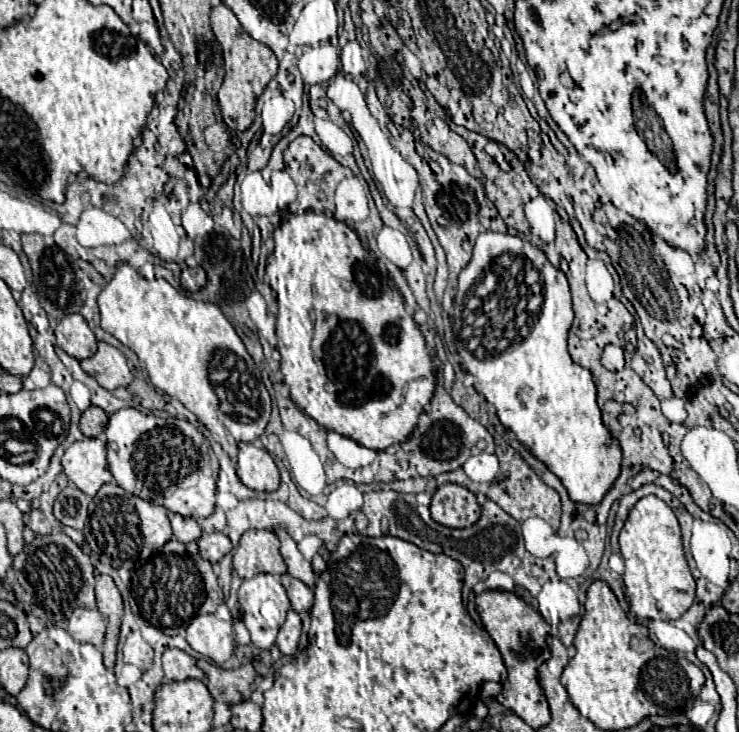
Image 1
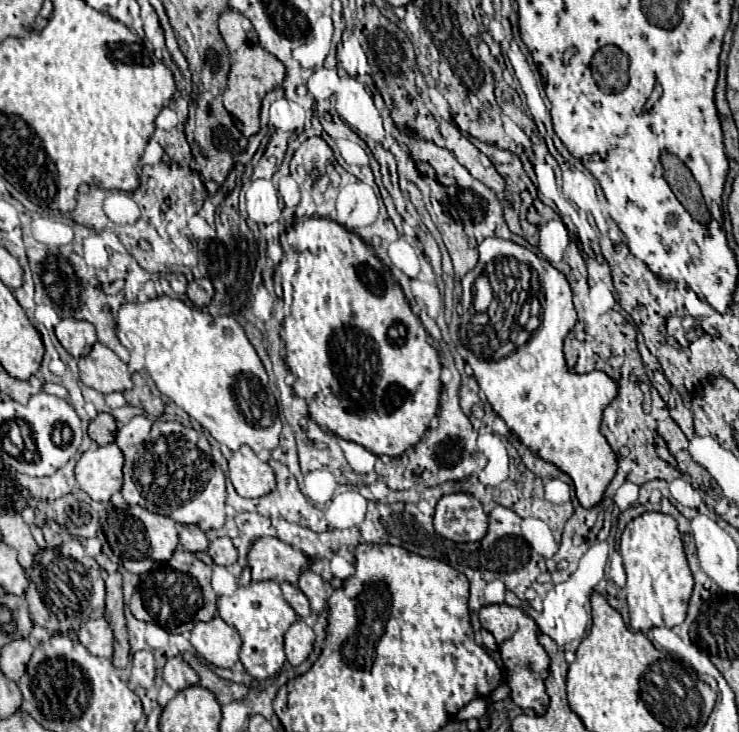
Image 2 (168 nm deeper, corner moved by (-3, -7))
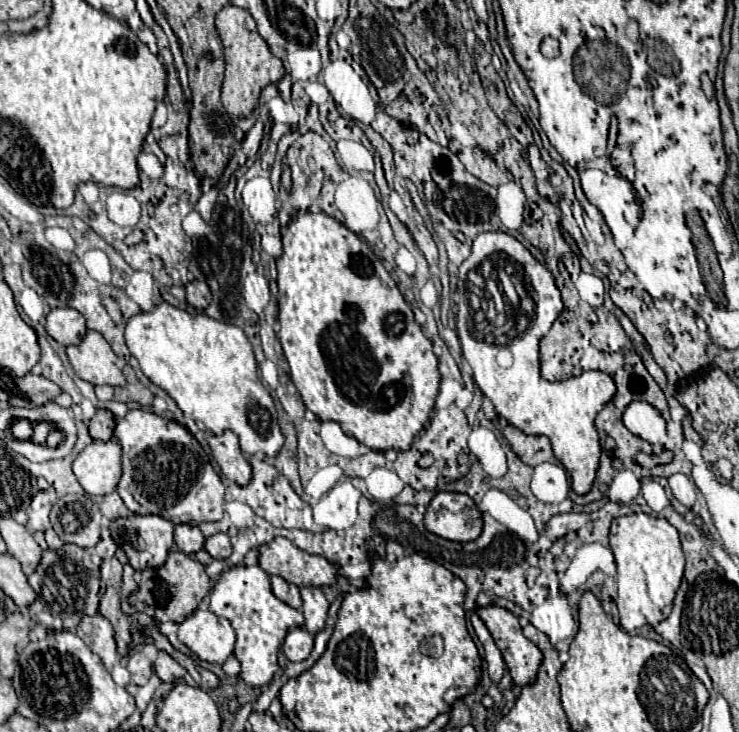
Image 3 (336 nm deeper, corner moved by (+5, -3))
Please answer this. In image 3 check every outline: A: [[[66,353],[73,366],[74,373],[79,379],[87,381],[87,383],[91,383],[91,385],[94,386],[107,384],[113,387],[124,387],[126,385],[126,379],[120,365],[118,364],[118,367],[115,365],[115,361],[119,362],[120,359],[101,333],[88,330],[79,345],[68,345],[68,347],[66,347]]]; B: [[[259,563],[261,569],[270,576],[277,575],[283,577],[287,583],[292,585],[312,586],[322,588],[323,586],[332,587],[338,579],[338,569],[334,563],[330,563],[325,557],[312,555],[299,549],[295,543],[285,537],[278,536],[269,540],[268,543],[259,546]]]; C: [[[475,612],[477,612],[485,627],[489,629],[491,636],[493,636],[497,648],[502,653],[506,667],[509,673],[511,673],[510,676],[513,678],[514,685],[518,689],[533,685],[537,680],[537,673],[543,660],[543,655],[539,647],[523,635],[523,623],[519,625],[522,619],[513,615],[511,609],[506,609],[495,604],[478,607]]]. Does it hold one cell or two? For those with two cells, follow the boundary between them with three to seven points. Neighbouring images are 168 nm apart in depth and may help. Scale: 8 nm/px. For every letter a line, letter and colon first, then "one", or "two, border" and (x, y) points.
A: one
B: one
C: one

